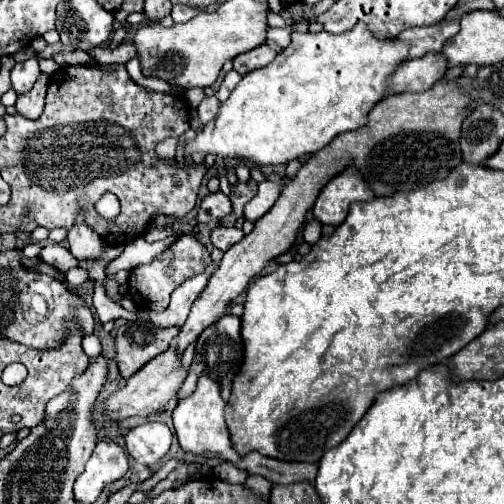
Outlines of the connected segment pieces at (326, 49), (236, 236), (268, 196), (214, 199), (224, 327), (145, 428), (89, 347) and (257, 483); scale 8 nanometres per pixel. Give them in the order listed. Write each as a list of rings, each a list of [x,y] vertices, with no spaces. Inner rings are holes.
[[[356,24],[352,30],[342,34],[328,34],[324,30],[318,34],[300,34],[292,30],[290,46],[278,52],[276,60],[266,68],[258,68],[248,72],[248,76],[242,76],[230,98],[220,104],[216,118],[204,124],[194,140],[184,142],[184,156],[214,154],[220,158],[248,160],[252,166],[276,166],[306,154],[316,154],[338,134],[366,124],[368,110],[372,110],[372,106],[384,98],[384,82],[396,70],[396,66],[404,62],[406,52],[408,46],[404,42],[378,40],[364,24]]]
[[[218,226],[212,230],[212,244],[220,250],[228,250],[234,244],[238,244],[244,238],[244,232],[240,228],[228,228],[228,226]]]
[[[284,178],[280,184],[264,180],[264,182],[258,186],[258,194],[244,206],[244,218],[246,218],[246,220],[252,220],[252,222],[256,222],[258,218],[262,218],[262,216],[272,208],[274,200],[276,200],[278,194],[280,194],[282,184],[286,184],[286,182],[288,182],[288,178]]]
[[[220,190],[214,194],[208,194],[198,210],[196,222],[210,222],[210,220],[222,220],[228,214],[232,214],[232,202],[228,200],[228,196],[224,196]]]
[[[222,316],[218,322],[214,322],[212,326],[208,326],[200,338],[196,340],[196,354],[194,354],[194,362],[190,366],[190,372],[184,380],[184,384],[180,386],[178,394],[176,394],[176,400],[184,400],[188,398],[192,392],[194,392],[194,386],[196,386],[196,380],[202,376],[202,374],[208,374],[212,380],[216,380],[220,386],[228,384],[232,386],[236,374],[240,372],[240,366],[244,362],[244,346],[242,346],[242,336],[240,336],[240,320],[236,316]]]
[[[146,422],[142,426],[132,428],[124,438],[126,438],[128,454],[136,462],[144,466],[152,466],[160,462],[162,456],[168,452],[172,442],[172,432],[166,424]]]
[[[95,334],[84,336],[82,339],[82,348],[89,358],[96,358],[101,354],[102,348],[98,337]]]
[[[248,476],[246,486],[248,486],[248,488],[252,488],[252,492],[254,492],[254,494],[258,494],[258,496],[262,496],[262,498],[266,498],[266,500],[268,500],[272,484],[270,484],[266,478],[262,478],[262,476]]]

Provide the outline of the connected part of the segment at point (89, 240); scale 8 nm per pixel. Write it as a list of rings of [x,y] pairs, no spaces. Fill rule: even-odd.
[[[76,222],[76,226],[68,232],[68,246],[74,258],[78,260],[98,260],[104,252],[102,238],[84,222]]]

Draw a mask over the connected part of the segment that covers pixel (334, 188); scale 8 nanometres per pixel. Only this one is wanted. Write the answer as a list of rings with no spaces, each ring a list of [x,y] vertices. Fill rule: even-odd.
[[[344,170],[324,186],[314,202],[312,214],[320,224],[340,226],[352,202],[368,202],[372,198],[374,194],[362,182],[362,176],[356,170]]]

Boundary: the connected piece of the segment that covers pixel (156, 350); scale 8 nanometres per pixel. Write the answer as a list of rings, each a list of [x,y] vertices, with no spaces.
[[[126,322],[116,332],[116,362],[122,378],[130,378],[146,362],[166,352],[178,328],[158,328],[152,322]]]

